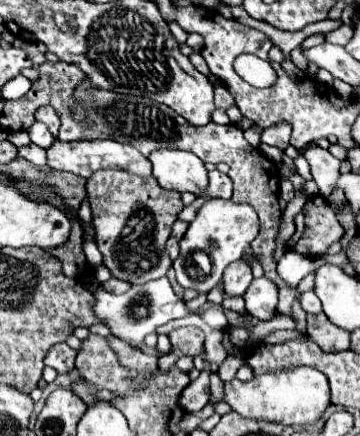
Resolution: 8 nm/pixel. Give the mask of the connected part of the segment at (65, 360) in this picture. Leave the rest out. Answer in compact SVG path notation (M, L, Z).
M65 342L53 346L45 356L45 366L55 368L59 374L69 374L75 368L75 350L69 348Z

